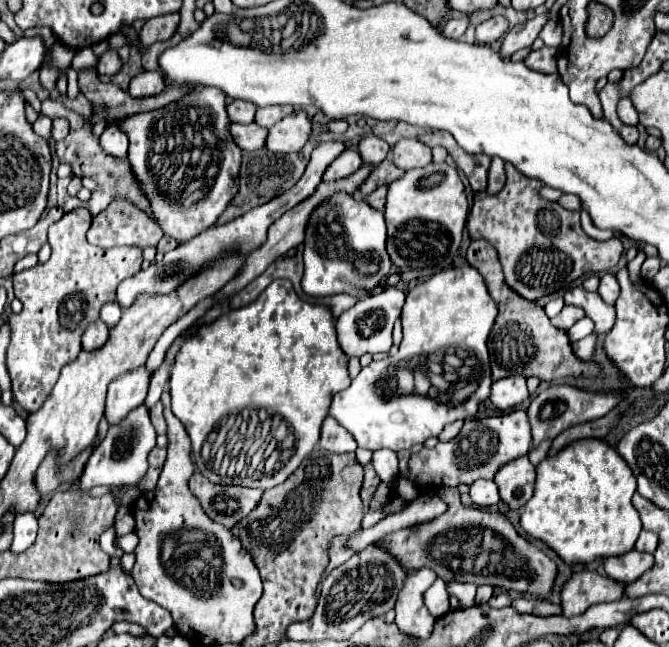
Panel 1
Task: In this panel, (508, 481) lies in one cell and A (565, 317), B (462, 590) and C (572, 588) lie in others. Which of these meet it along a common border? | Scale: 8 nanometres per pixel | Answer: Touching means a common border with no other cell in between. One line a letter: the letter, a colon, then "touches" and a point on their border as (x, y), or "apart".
A: apart
B: apart
C: apart

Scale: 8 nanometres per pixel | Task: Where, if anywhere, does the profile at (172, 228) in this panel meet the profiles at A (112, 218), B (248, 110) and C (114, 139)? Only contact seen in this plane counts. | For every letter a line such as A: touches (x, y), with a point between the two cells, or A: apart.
A: touches (157, 225)
B: touches (227, 112)
C: touches (124, 133)

